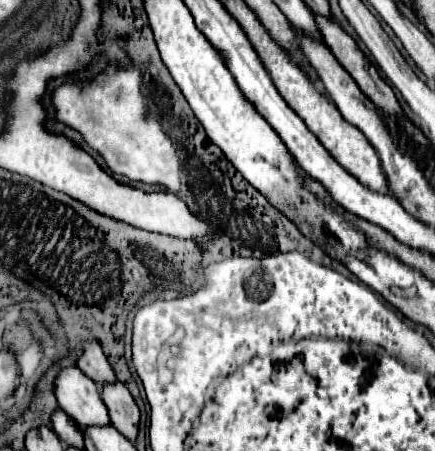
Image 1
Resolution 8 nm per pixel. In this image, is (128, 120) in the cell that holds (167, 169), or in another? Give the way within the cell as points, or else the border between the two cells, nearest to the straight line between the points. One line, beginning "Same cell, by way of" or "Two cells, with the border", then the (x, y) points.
Same cell, by way of (145, 146)

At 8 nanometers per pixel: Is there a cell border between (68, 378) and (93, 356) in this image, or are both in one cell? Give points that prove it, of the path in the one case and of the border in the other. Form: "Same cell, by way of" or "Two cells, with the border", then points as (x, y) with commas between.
Two cells, with the border (77, 366), (88, 378), (92, 379), (92, 382), (96, 383), (96, 386), (99, 387), (100, 390)

